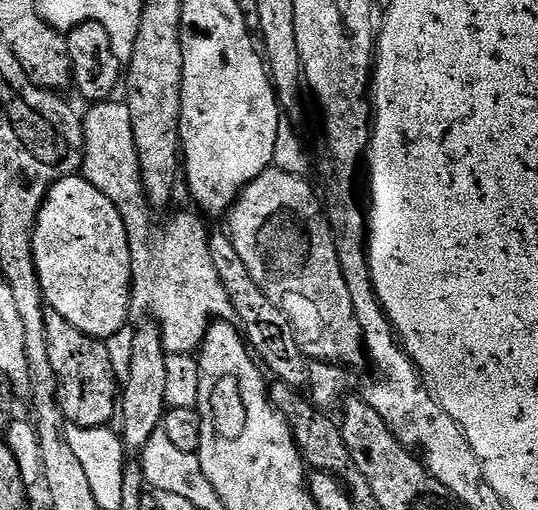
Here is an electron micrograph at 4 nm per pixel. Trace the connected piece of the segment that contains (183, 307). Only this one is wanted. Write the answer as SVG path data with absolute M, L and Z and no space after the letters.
M131 151L131 171L115 171L99 190L118 208L126 227L130 247L132 306L151 313L162 335L167 354L194 354L202 345L213 320L223 321L234 316L233 305L219 281L209 254L210 230L191 213L171 218L165 235L153 233L146 192L139 173L139 155Z

